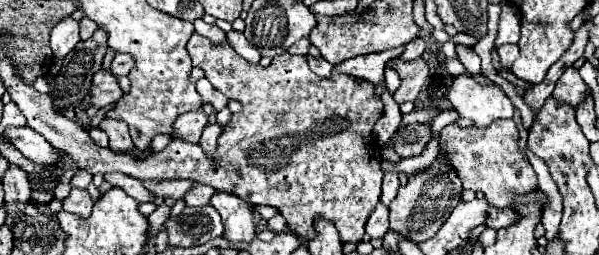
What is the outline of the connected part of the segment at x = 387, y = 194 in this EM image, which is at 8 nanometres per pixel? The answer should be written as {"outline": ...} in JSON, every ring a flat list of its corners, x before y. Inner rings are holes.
{"outline":[[386,171,386,175,384,175,384,183,382,183,382,197,380,197,380,201,382,201,384,205,390,205,392,199,396,197,398,187,400,187,398,173,396,173,396,171]]}

